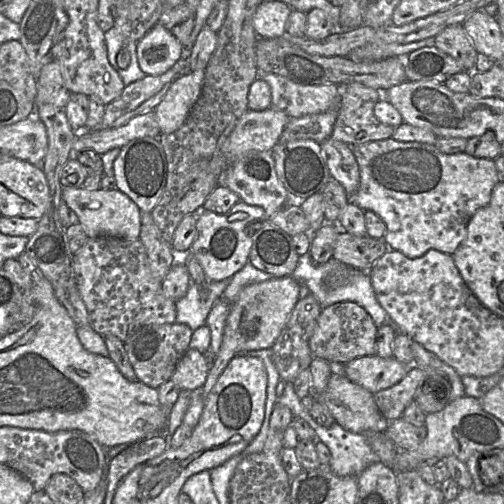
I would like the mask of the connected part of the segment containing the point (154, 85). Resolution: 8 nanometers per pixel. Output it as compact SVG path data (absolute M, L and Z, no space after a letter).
M189 57L187 60L178 60L162 74L146 75L125 86L121 95L106 105L97 130L119 127L137 115L154 110L173 82L188 72Z

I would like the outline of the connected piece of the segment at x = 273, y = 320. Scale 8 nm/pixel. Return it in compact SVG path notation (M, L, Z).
M292 276L250 284L241 290L237 299L231 304L219 352L202 386L204 394L209 394L230 360L239 352L272 347L299 300L299 291L300 284Z

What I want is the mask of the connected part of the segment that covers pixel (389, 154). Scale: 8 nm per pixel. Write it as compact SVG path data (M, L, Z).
M383 139L377 141L366 142L352 148L355 159L360 171L360 184L358 190L351 196L353 202L364 211L373 211L384 221L386 225L386 233L384 241L389 249L397 250L409 258L417 258L425 254L430 249L435 249L447 254L453 254L466 236L467 224L477 210L486 206L491 199L492 191L500 182L495 160L476 158L465 152L456 154L445 154L440 152L434 144L426 144L420 142L401 142L395 139Z

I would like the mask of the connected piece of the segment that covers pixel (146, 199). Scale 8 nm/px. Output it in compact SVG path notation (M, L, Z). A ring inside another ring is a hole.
M143 137L128 142L121 147L113 168L117 189L129 196L142 213L151 212L164 191L167 177L167 160L159 138Z

